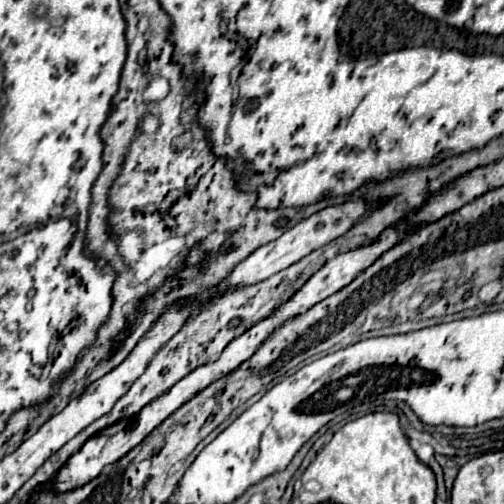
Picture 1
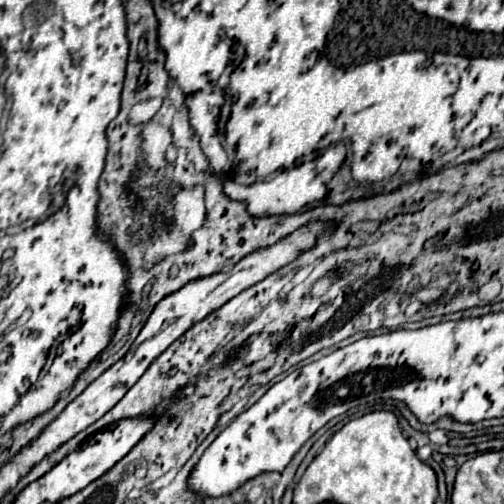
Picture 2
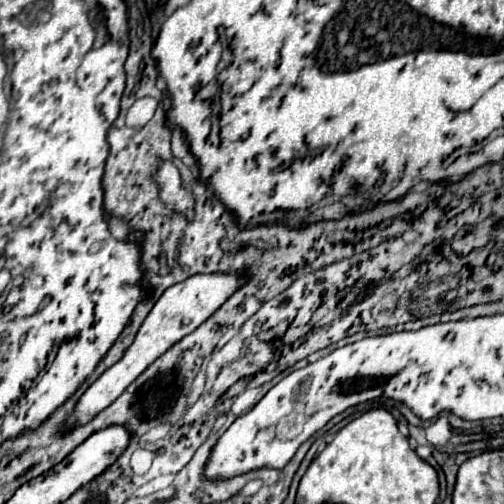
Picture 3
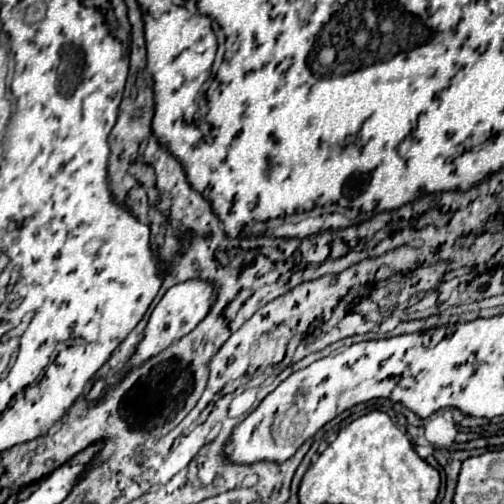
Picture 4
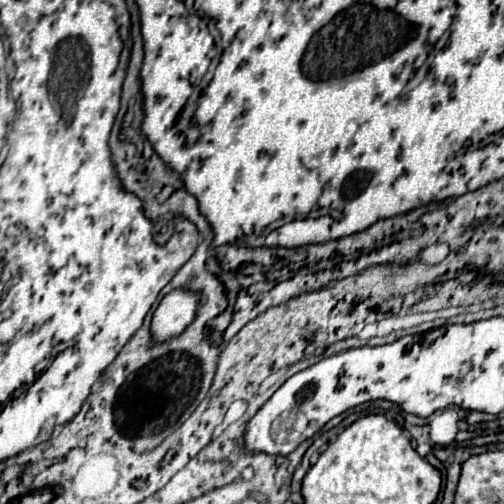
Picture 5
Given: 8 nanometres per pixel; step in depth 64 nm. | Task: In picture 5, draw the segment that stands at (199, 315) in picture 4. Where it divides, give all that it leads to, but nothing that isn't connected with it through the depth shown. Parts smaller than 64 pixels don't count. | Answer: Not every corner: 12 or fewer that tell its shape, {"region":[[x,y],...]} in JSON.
{"region":[[174,290],[152,320],[154,340],[178,336],[194,320],[198,294]]}

